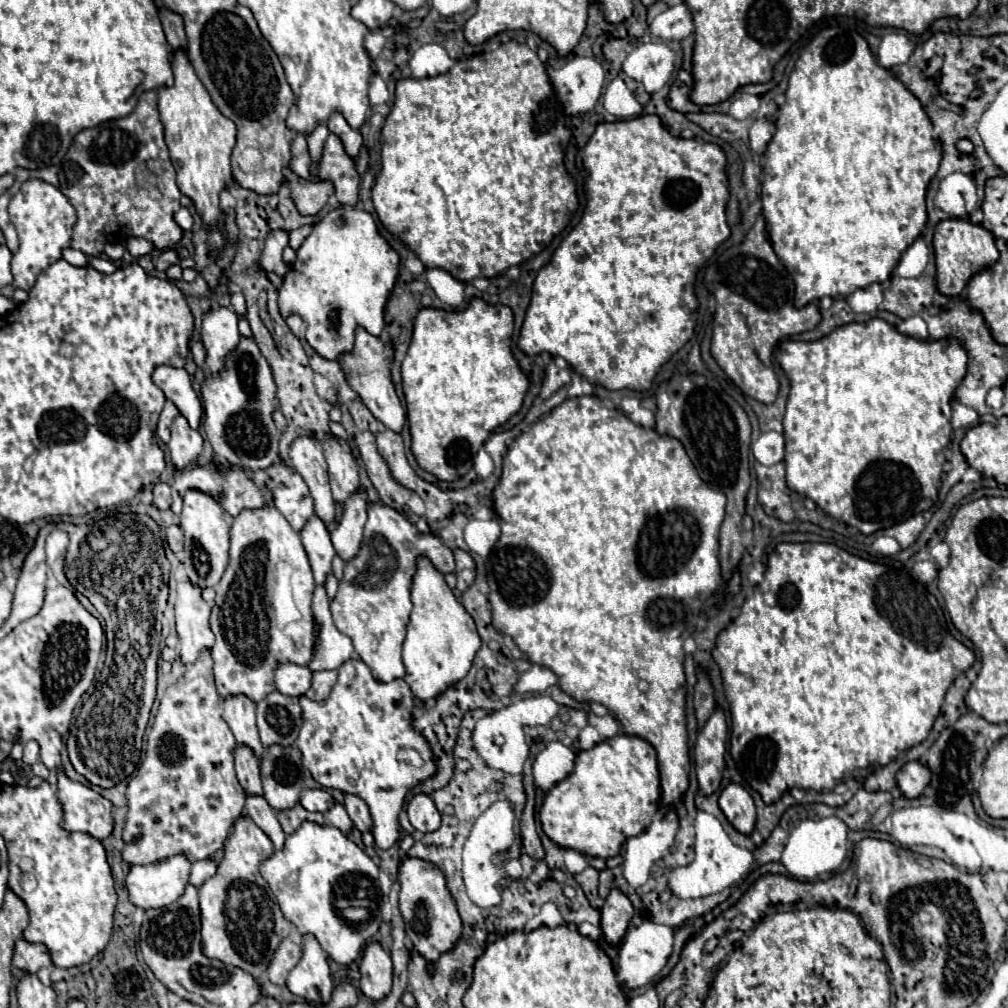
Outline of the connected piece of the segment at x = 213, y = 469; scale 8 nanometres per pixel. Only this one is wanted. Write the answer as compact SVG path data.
M211 461L207 465L195 465L193 469L185 469L173 481L173 505L171 505L171 511L175 515L181 513L183 493L187 493L187 489L199 489L201 493L207 493L207 495L215 497L215 501L219 501L223 511L227 511L231 517L237 517L243 509L263 509L263 507L273 503L271 491L267 487L259 487L253 481L251 469L233 467L233 465L227 465L227 461L219 461L219 465L215 465L215 461Z

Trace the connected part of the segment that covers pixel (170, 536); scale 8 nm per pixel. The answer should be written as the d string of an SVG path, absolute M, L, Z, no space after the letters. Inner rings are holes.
M177 525L167 527L167 545L173 553L183 551L183 531Z

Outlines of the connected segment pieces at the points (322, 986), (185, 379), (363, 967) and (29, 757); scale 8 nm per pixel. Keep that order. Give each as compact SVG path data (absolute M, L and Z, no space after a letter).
M303 937L303 957L299 965L289 973L287 987L293 995L305 999L311 1005L325 1005L331 1001L333 977L329 971L327 955L315 937Z
M161 365L153 373L153 381L165 393L165 397L169 401L173 401L173 405L187 419L191 429L199 429L201 417L203 417L203 407L201 407L197 393L193 391L187 371Z
M371 943L365 947L359 971L361 971L361 991L365 993L367 999L377 1003L385 999L385 995L389 995L393 965L389 953L385 953L379 943Z
M35 741L25 743L25 747L23 747L23 765L31 767L31 765L35 765L37 761L39 761L39 745L37 745Z

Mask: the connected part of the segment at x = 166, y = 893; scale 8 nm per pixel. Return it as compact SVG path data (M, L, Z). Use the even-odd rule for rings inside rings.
M183 855L151 865L133 865L127 875L129 899L143 909L165 907L183 895L189 873L191 861Z

